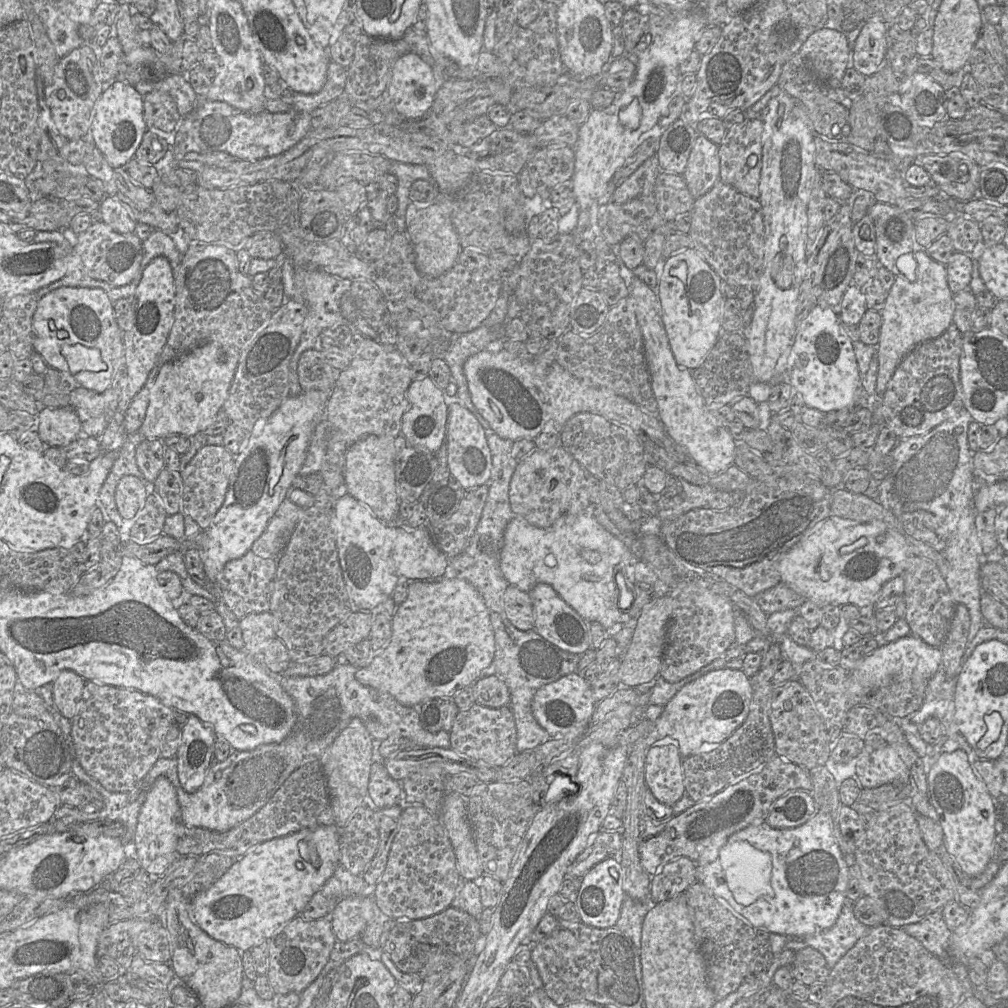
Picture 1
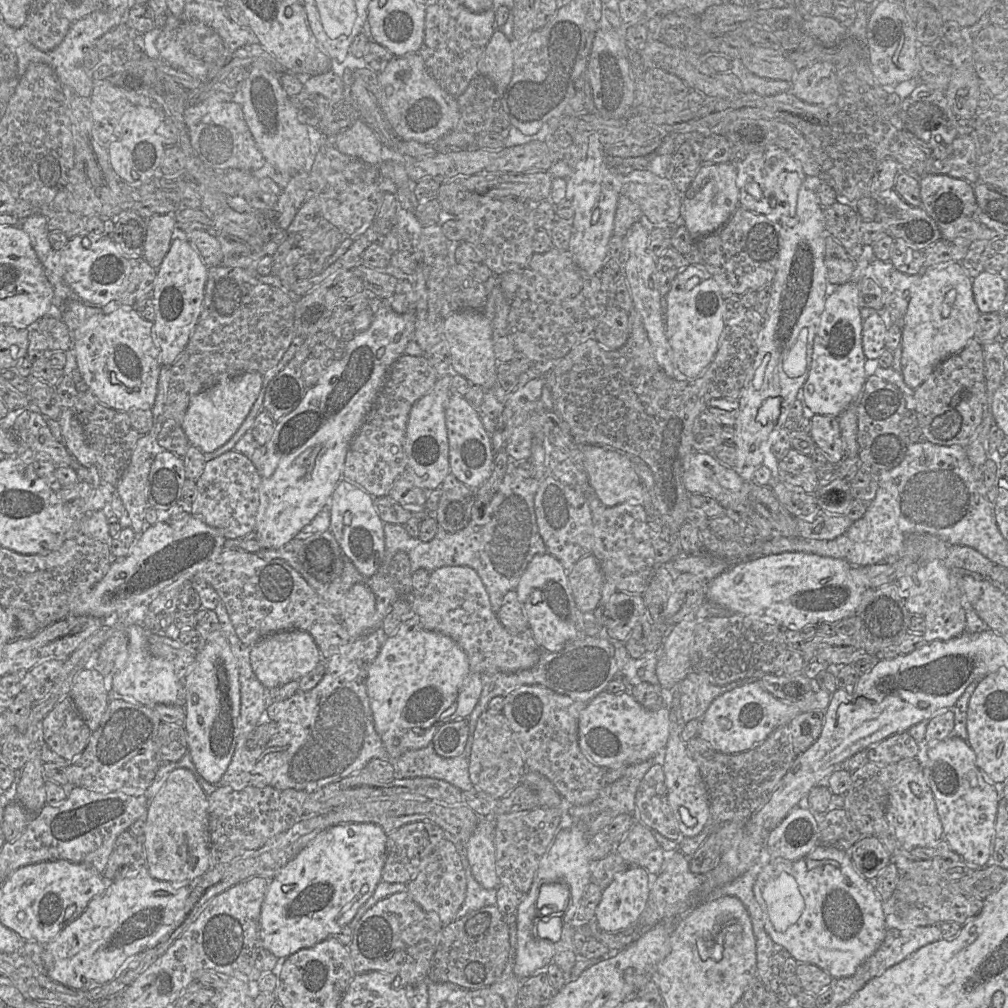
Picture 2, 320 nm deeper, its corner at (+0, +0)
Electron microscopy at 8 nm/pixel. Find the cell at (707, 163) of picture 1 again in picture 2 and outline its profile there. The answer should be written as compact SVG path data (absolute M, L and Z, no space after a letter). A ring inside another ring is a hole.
M729 162L703 163L683 195L681 223L693 240L707 236L721 228L739 206L736 186L736 167Z

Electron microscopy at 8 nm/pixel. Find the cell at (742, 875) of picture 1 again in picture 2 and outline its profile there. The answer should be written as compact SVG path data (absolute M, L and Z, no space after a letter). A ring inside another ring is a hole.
M782 872L769 880L763 888L762 896L767 906L767 913L773 929L784 931L789 929L801 909L804 900L794 877L787 872Z

